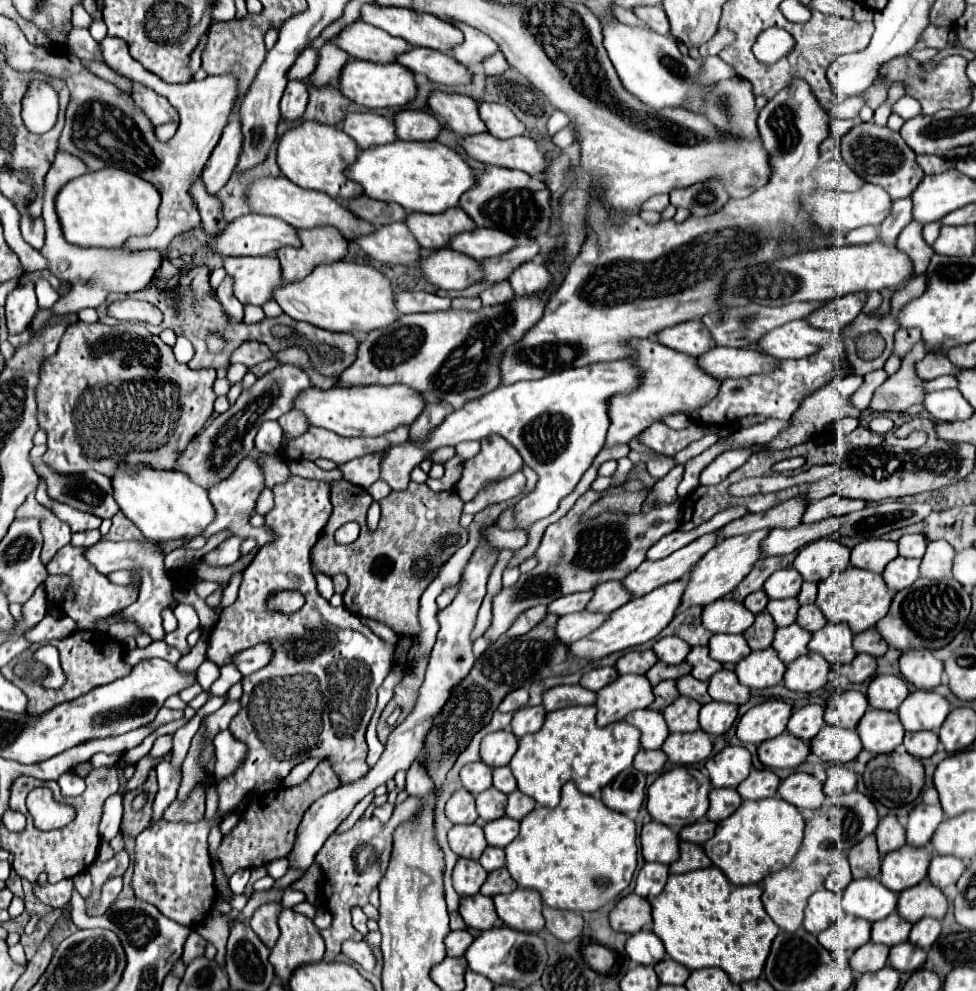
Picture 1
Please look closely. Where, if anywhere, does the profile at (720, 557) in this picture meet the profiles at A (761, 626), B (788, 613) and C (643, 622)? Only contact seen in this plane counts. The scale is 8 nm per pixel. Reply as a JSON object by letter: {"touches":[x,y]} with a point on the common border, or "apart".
{"A":"apart","B":"apart","C":{"touches":[684,590]}}

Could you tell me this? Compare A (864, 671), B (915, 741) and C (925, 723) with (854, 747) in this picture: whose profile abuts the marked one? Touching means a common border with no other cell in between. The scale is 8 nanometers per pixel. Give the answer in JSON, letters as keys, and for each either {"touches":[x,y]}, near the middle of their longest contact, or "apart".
{"A":"apart","B":"apart","C":"apart"}

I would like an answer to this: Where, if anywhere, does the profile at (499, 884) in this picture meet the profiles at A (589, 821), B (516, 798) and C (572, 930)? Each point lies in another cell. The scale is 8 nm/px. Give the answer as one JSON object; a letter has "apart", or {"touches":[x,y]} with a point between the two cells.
{"A":{"touches":[511,876]},"B":"apart","C":"apart"}

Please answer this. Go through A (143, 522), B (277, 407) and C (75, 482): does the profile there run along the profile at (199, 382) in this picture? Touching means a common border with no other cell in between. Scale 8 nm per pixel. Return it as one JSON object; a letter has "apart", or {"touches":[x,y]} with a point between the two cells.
{"A":{"touches":[151,467]},"B":{"touches":[185,447]},"C":{"touches":[73,474]}}

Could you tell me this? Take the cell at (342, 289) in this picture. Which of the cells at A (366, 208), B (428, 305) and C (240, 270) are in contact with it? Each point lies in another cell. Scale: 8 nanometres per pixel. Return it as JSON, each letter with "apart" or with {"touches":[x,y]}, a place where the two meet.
{"A":"apart","B":{"touches":[395,303]},"C":{"touches":[275,289]}}

